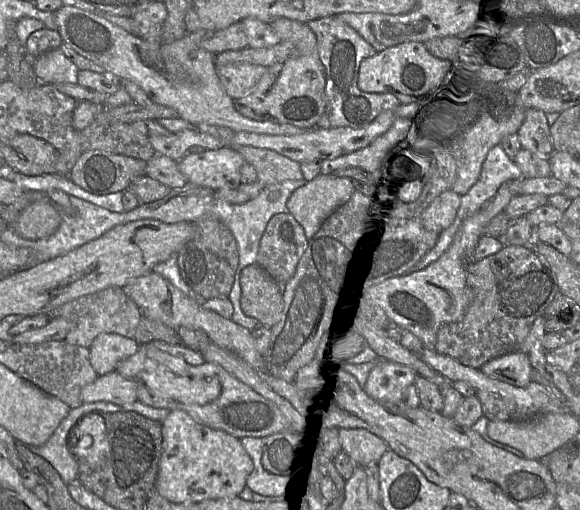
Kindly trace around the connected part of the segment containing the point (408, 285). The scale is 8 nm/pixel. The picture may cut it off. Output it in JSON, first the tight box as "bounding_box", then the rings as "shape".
{"bounding_box":[365,182,517,350],"shape":[[[511,182],[503,183],[485,206],[462,222],[451,245],[436,261],[420,270],[392,277],[373,286],[367,291],[365,299],[381,308],[393,326],[413,333],[422,341],[424,348],[435,350],[439,328],[461,320],[466,312],[467,264],[474,260],[473,254],[485,227],[505,211],[515,195],[517,194],[512,190]]]}

